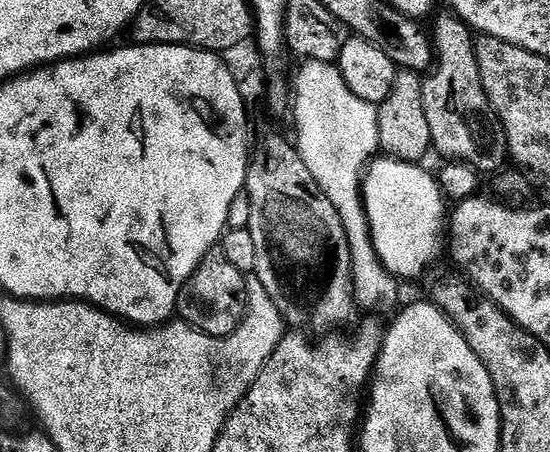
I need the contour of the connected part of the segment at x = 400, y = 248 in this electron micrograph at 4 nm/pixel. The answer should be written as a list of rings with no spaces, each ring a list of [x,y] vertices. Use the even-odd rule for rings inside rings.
[[[382,155],[370,160],[363,173],[361,195],[373,246],[383,267],[402,281],[423,275],[440,258],[441,252],[443,256],[447,197],[442,192],[438,177],[421,167],[425,166]]]

